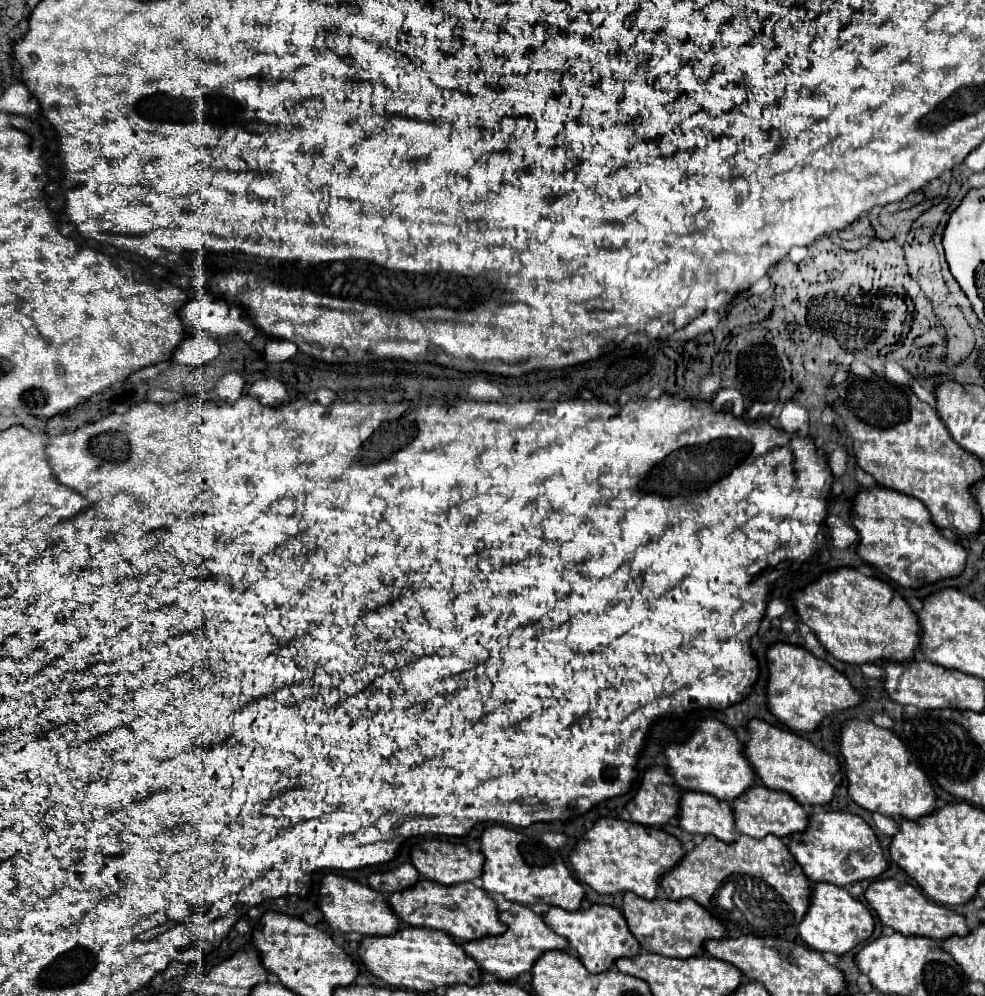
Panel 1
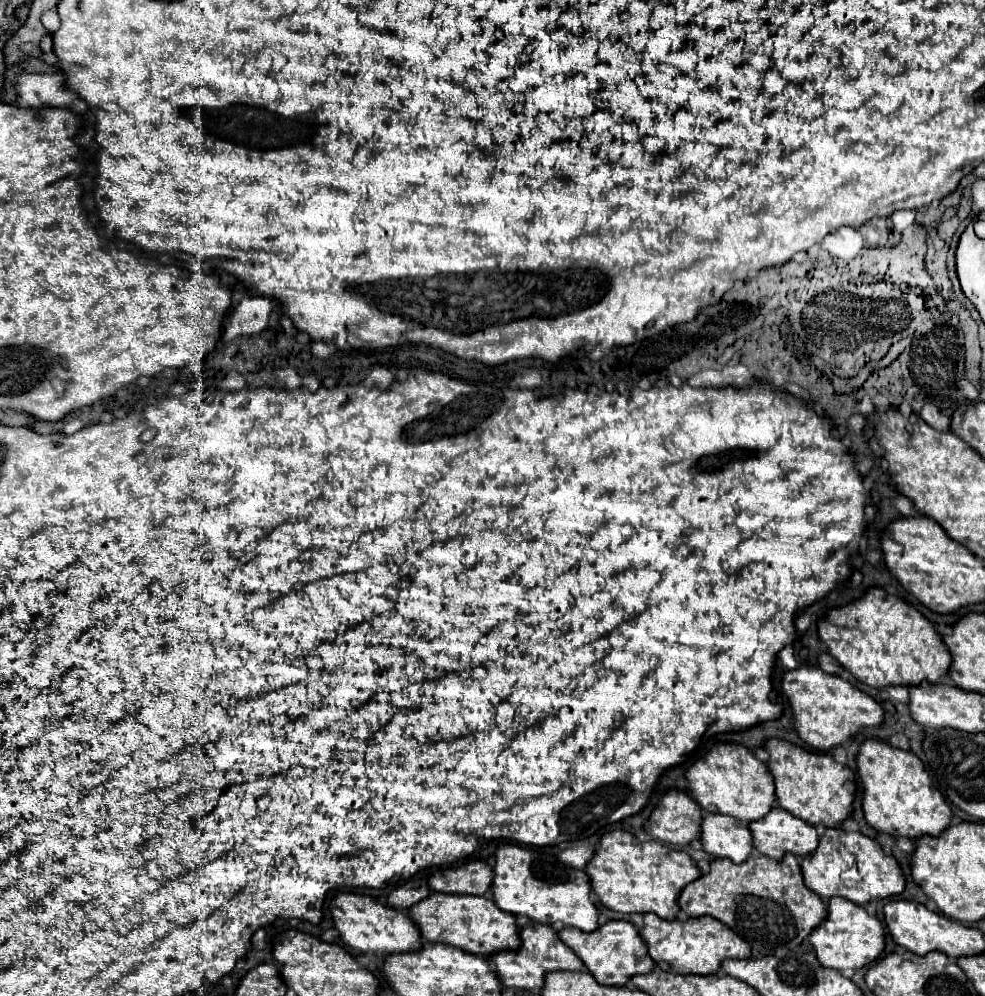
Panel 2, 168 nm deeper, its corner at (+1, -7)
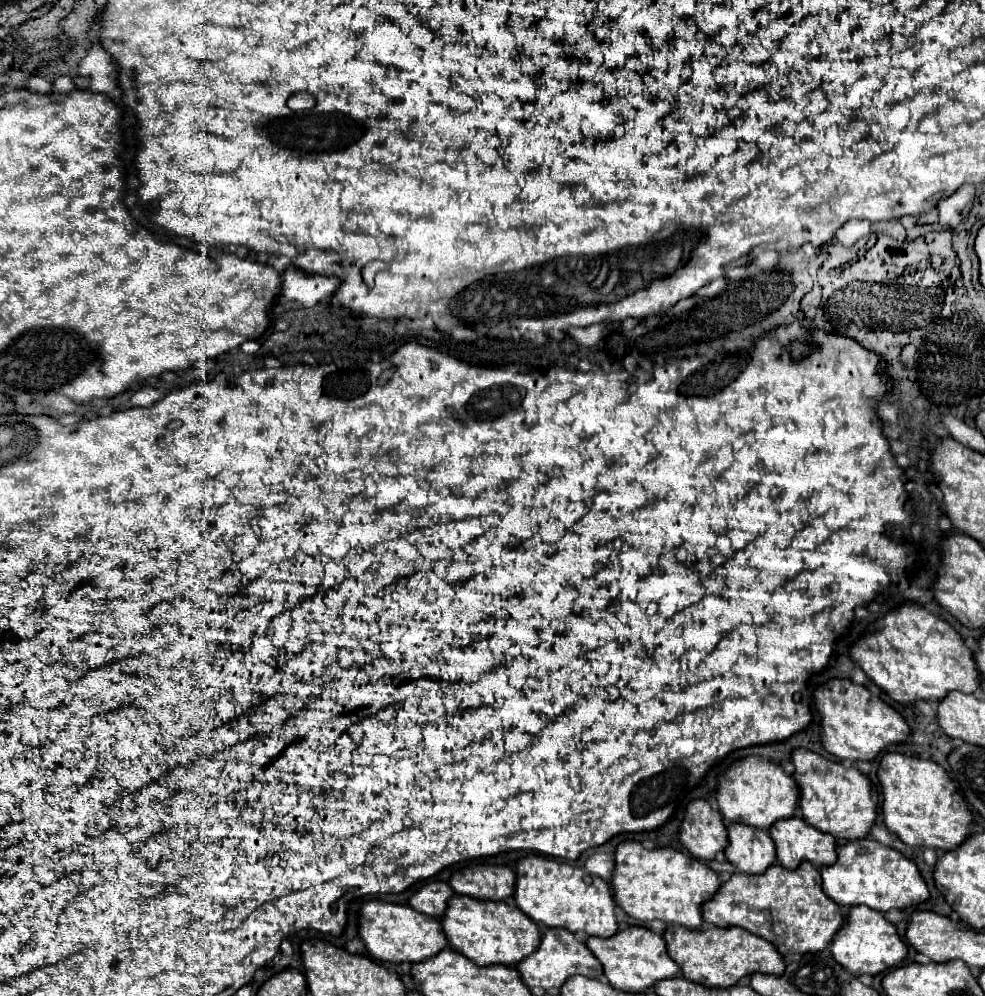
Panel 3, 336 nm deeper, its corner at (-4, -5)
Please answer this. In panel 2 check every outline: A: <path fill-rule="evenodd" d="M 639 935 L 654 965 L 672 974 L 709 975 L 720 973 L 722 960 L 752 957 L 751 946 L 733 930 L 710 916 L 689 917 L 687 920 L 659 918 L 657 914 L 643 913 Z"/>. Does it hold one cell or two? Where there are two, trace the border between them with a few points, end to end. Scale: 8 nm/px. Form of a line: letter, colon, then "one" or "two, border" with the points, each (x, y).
A: one

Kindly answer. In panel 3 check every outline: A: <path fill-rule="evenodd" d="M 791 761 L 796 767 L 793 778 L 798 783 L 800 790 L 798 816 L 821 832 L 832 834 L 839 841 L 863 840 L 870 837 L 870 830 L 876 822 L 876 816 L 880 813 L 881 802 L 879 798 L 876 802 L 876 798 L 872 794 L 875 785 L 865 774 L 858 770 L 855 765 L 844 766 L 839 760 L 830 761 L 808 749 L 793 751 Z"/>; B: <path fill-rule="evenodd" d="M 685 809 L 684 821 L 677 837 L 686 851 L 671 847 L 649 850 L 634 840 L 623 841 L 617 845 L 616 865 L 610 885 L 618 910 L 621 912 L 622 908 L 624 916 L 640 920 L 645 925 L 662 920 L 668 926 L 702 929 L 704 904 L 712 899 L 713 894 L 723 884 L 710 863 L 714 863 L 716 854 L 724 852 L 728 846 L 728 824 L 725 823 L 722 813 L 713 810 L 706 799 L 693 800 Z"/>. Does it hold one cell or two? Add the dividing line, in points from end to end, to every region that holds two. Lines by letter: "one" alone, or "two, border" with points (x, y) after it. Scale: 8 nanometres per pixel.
A: one
B: two, border (685, 851), (698, 859), (710, 862)

